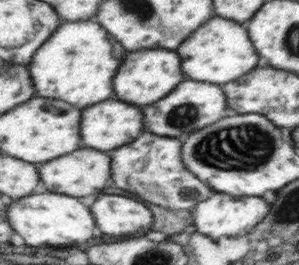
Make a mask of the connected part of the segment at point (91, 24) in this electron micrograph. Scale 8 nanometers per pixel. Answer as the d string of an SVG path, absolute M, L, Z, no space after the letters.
M95 20L65 22L63 28L45 44L31 66L34 80L39 84L37 96L65 100L79 108L87 108L115 96L115 78L123 60L115 56L111 34Z

